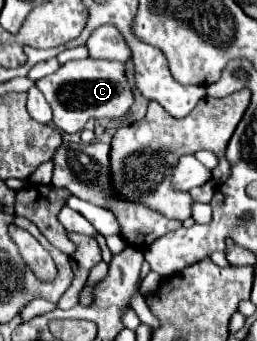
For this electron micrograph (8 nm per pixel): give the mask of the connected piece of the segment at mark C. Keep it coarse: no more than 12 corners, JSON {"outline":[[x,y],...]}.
{"outline":[[80,59],[36,81],[52,123],[78,133],[88,119],[132,105],[124,63]]}

